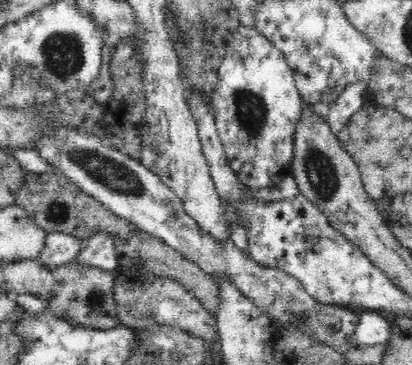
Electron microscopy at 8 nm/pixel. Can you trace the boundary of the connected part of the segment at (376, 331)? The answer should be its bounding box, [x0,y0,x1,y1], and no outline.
[349,311,391,348]

